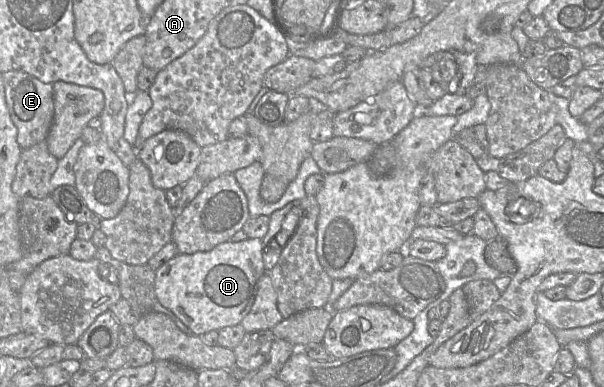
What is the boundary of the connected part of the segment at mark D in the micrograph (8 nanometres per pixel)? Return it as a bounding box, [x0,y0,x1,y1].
[155,239,265,336]

